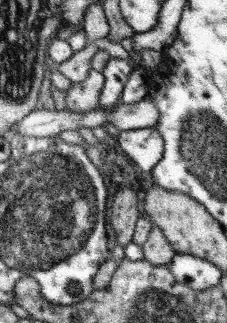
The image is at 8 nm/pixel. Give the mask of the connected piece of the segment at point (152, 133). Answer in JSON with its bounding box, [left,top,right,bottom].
[116,127,165,171]

